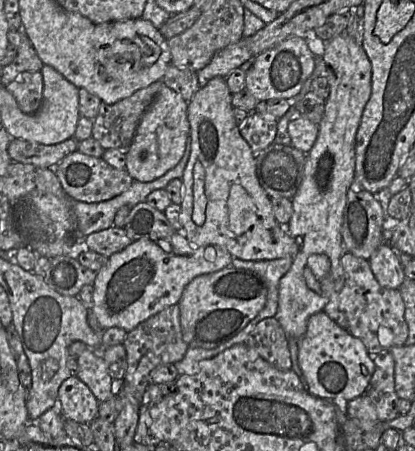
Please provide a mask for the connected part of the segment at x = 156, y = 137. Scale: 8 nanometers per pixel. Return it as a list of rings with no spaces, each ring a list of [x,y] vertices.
[[[162,85],[141,117],[131,147],[126,152],[125,170],[135,181],[151,182],[158,179],[182,159],[190,136],[187,109],[188,101],[168,86]]]

